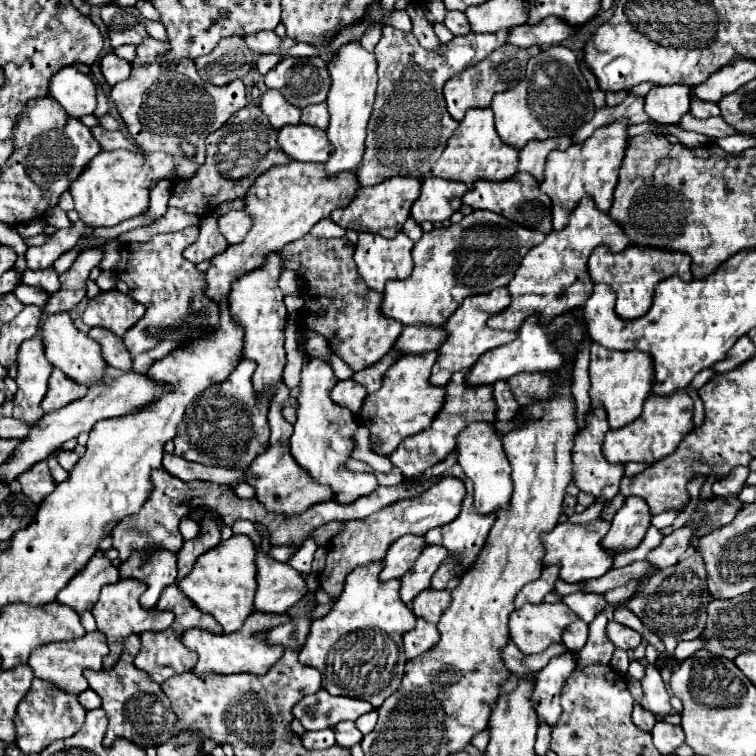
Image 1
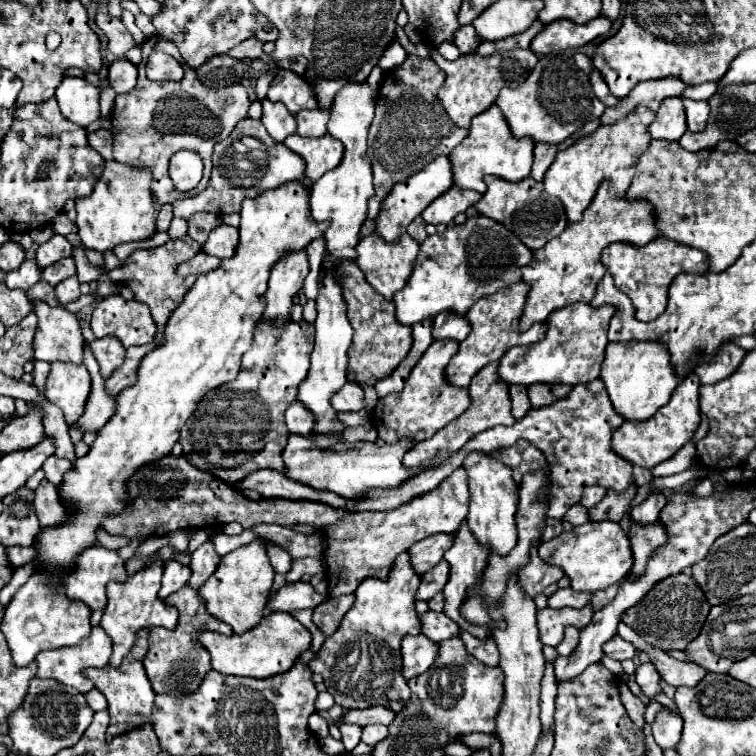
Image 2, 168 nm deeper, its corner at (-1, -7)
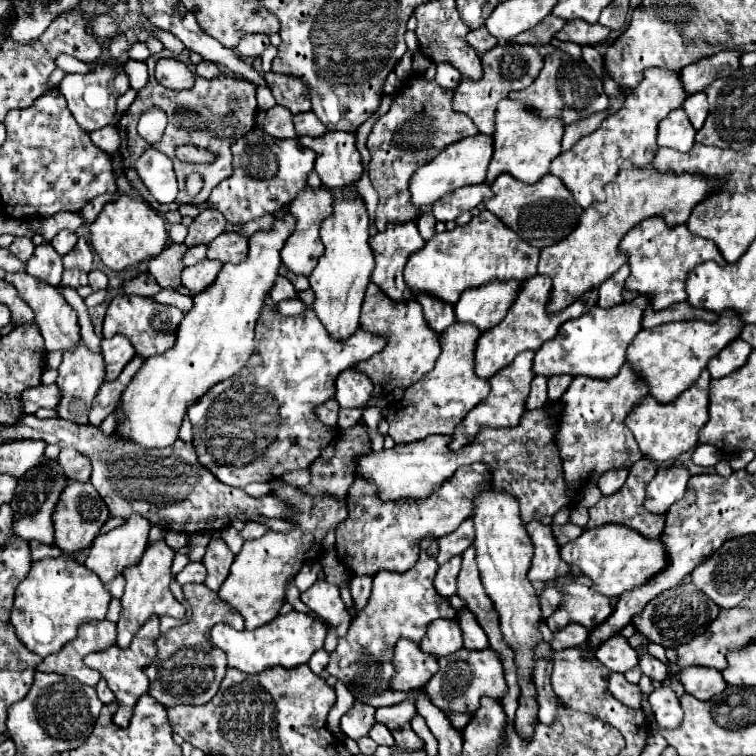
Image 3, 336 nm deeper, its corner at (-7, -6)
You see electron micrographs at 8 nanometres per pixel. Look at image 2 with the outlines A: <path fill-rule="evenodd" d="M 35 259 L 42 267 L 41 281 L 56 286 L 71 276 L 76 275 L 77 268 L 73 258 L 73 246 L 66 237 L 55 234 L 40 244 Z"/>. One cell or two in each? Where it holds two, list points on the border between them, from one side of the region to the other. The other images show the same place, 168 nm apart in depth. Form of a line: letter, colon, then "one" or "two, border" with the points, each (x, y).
A: two, border (72, 257), (60, 259), (43, 269)

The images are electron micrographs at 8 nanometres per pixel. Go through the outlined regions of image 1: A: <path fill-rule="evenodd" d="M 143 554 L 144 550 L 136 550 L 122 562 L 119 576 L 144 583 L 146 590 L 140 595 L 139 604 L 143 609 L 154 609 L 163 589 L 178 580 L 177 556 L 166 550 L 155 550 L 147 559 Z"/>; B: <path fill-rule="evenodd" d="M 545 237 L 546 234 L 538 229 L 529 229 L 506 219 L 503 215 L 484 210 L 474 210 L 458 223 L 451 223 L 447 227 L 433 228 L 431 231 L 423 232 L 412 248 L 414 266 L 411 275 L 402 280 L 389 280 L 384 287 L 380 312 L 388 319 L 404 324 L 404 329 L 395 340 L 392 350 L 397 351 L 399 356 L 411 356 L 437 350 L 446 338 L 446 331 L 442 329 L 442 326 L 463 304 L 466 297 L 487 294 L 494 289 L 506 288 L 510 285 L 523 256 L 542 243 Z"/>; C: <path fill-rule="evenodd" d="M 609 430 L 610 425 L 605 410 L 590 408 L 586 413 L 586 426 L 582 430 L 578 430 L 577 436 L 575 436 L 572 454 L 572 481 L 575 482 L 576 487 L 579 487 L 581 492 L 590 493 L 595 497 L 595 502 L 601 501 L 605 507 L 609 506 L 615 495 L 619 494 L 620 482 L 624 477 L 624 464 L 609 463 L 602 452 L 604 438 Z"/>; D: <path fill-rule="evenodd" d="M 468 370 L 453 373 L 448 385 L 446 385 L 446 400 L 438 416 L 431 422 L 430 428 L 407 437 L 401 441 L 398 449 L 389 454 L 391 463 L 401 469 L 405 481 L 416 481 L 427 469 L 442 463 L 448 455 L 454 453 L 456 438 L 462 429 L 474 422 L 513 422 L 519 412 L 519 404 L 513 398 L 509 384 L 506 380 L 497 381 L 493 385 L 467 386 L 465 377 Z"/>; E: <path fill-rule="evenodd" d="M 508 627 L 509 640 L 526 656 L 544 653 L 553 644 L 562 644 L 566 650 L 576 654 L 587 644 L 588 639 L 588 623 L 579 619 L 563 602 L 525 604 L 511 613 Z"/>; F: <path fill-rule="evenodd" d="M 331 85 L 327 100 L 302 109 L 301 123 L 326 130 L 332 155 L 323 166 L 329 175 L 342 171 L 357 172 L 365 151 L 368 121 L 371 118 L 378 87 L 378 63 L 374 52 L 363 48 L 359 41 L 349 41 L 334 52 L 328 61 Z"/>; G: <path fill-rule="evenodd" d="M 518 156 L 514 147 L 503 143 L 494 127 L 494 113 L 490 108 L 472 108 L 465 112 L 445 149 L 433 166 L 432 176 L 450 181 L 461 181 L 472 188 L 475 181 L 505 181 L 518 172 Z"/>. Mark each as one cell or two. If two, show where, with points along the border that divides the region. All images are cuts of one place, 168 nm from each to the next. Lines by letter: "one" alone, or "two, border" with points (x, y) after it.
A: one
B: two, border (404, 326), (428, 325), (441, 327)
C: one
D: two, border (492, 385), (491, 394), (495, 406), (494, 414), (496, 420)
E: two, border (577, 617), (562, 632), (562, 643)
F: two, border (326, 101), (329, 116), (326, 130)
G: one

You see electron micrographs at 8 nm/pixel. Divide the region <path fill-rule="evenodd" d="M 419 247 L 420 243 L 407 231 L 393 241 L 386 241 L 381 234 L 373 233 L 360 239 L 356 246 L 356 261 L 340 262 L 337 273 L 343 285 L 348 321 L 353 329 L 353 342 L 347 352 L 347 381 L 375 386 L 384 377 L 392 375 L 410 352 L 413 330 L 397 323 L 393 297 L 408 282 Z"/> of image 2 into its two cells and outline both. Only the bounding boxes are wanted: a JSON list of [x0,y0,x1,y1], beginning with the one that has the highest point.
[[356,232,420,301],[337,261,413,386]]

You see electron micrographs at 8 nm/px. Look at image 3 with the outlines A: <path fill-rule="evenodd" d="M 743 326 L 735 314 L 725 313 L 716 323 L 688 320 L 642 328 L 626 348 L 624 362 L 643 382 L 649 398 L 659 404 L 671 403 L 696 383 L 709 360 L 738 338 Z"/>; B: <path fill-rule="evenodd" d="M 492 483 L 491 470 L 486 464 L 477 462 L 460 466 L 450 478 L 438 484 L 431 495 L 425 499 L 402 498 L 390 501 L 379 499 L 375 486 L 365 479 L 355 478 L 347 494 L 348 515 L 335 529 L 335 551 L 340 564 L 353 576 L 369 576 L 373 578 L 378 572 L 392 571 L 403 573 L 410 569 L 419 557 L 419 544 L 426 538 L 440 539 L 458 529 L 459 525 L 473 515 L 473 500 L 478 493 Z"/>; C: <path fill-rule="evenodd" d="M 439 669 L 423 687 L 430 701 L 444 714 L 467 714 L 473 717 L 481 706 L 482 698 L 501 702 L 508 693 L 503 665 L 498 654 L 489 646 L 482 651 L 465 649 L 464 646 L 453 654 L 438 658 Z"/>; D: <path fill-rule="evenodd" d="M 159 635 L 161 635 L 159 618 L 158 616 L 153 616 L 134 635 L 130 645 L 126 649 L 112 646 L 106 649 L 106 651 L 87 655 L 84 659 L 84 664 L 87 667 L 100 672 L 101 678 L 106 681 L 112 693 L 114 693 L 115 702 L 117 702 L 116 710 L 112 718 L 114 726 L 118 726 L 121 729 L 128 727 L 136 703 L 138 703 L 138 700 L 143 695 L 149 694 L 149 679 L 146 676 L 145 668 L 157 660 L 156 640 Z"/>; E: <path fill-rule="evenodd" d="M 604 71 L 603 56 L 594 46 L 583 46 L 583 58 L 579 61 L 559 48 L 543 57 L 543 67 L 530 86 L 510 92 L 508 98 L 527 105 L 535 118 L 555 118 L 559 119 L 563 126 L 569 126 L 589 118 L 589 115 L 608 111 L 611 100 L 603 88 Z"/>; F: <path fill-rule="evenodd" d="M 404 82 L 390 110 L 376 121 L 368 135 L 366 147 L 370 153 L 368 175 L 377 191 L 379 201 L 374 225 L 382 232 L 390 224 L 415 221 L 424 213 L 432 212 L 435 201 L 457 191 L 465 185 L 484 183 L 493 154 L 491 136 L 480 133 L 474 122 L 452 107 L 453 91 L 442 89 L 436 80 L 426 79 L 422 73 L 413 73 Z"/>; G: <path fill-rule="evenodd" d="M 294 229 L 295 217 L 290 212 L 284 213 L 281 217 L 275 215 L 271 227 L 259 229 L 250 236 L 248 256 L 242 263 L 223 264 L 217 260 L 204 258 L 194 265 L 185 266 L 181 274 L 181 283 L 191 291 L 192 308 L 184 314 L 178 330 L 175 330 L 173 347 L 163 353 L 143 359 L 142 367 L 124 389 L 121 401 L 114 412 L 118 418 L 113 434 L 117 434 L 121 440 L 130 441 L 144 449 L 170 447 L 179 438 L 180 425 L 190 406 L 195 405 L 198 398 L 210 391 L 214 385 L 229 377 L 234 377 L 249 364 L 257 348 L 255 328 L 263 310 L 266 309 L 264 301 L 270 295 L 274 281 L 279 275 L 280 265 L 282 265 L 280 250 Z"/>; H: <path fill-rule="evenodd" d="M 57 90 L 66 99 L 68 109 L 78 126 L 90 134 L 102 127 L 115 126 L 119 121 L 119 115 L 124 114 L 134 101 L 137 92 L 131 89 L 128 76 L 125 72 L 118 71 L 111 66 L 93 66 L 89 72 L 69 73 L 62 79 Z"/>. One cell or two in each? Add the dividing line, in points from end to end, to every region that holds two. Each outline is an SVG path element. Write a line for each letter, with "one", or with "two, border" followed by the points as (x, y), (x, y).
A: one
B: one
C: one
D: one
E: two, border (583, 58), (590, 69), (602, 80)
F: two, border (478, 132), (448, 144), (408, 179), (410, 201), (419, 209), (430, 206)
G: two, border (223, 264), (213, 280), (202, 290), (192, 295)
H: two, border (129, 88), (116, 100), (118, 115)

